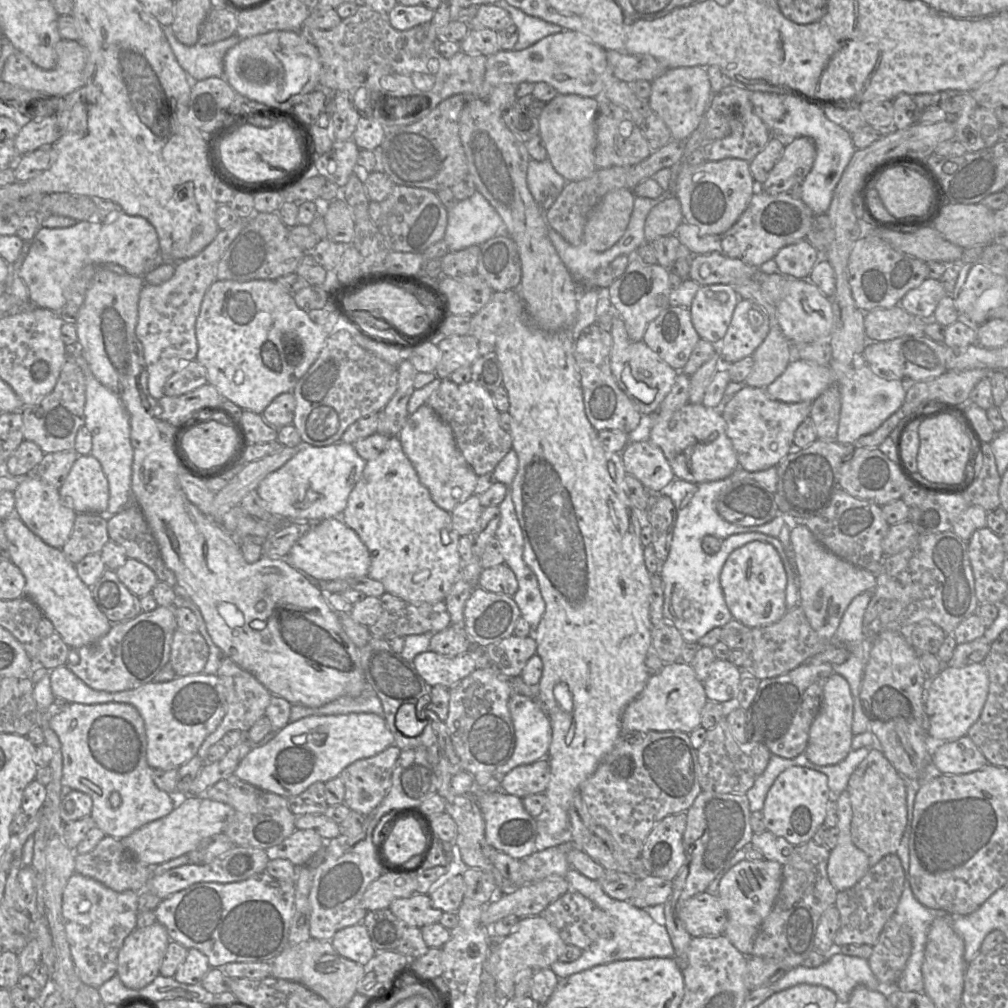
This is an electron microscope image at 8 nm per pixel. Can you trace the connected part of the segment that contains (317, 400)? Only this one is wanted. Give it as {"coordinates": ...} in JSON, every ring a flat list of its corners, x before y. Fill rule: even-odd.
{"coordinates":[[344,329,333,332,318,358,297,382,293,425,302,442,329,446,341,441,347,428,361,418,379,413,398,389,398,368,360,347]]}

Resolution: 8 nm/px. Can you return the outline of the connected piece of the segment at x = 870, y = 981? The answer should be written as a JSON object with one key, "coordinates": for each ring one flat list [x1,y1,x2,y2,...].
{"coordinates":[[841,953,833,954,822,965,816,968,807,968,804,966,793,968,770,986,775,993,778,993,798,984,821,985,827,987,836,994,839,1006,847,1006,851,992,859,985,863,985,874,991,880,990,880,983,871,971,866,959]]}

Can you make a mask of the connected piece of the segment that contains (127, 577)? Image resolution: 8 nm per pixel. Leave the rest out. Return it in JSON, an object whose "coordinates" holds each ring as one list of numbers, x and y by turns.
{"coordinates":[[127,558,115,572,119,580,139,598,150,594,159,581,147,565,132,558]]}

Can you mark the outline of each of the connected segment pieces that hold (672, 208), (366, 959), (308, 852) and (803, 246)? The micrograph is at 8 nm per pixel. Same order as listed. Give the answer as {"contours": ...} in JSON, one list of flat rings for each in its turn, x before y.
{"contours":[[[674,195,655,205,648,213,644,226,645,242,675,234,677,227,683,222,683,214,679,200]],[[363,923,339,930,331,939,331,944,341,956,363,967,370,967,377,954]],[[296,829,279,845,267,849,269,858,288,859,297,868,305,866,325,846,324,840,312,829]],[[806,239,784,246,774,256,777,271,787,278,808,279,821,253]]]}

